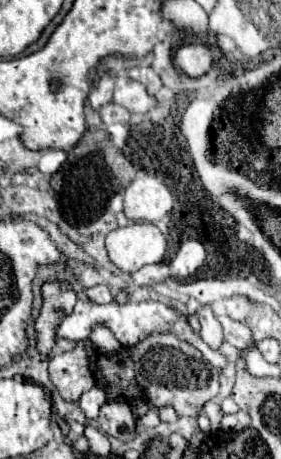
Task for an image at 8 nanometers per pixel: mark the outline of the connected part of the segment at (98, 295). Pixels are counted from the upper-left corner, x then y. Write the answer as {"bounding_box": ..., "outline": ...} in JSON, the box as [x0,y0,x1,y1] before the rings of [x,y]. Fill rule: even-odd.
{"bounding_box":[85,285,113,304],"outline":[[[107,285],[89,287],[89,289],[85,289],[85,295],[87,295],[87,299],[91,299],[91,301],[97,304],[108,304],[113,301],[113,295],[109,293]]]}

